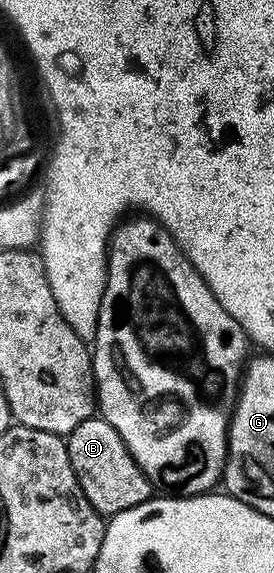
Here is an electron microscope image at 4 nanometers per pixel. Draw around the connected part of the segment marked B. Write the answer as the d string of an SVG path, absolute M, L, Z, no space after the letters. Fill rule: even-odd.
M103 416L82 420L78 428L69 432L66 441L70 468L74 468L74 476L78 476L78 484L86 500L90 500L90 504L99 514L111 516L118 512L126 512L126 508L134 508L153 497L152 481L145 476L142 468L138 468L122 436L114 432L112 425Z

